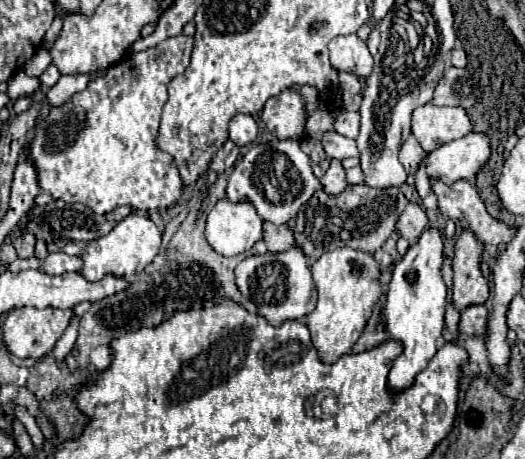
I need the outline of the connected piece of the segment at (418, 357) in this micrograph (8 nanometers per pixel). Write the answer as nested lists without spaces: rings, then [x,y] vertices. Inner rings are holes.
[[[426,229],[416,245],[408,249],[402,261],[394,267],[392,281],[388,285],[388,299],[384,307],[386,315],[386,331],[398,341],[404,351],[392,363],[388,373],[388,389],[390,393],[400,393],[412,387],[414,377],[426,369],[428,361],[436,355],[436,339],[442,337],[444,329],[444,309],[446,309],[446,285],[440,277],[444,255],[442,233],[438,229]]]

